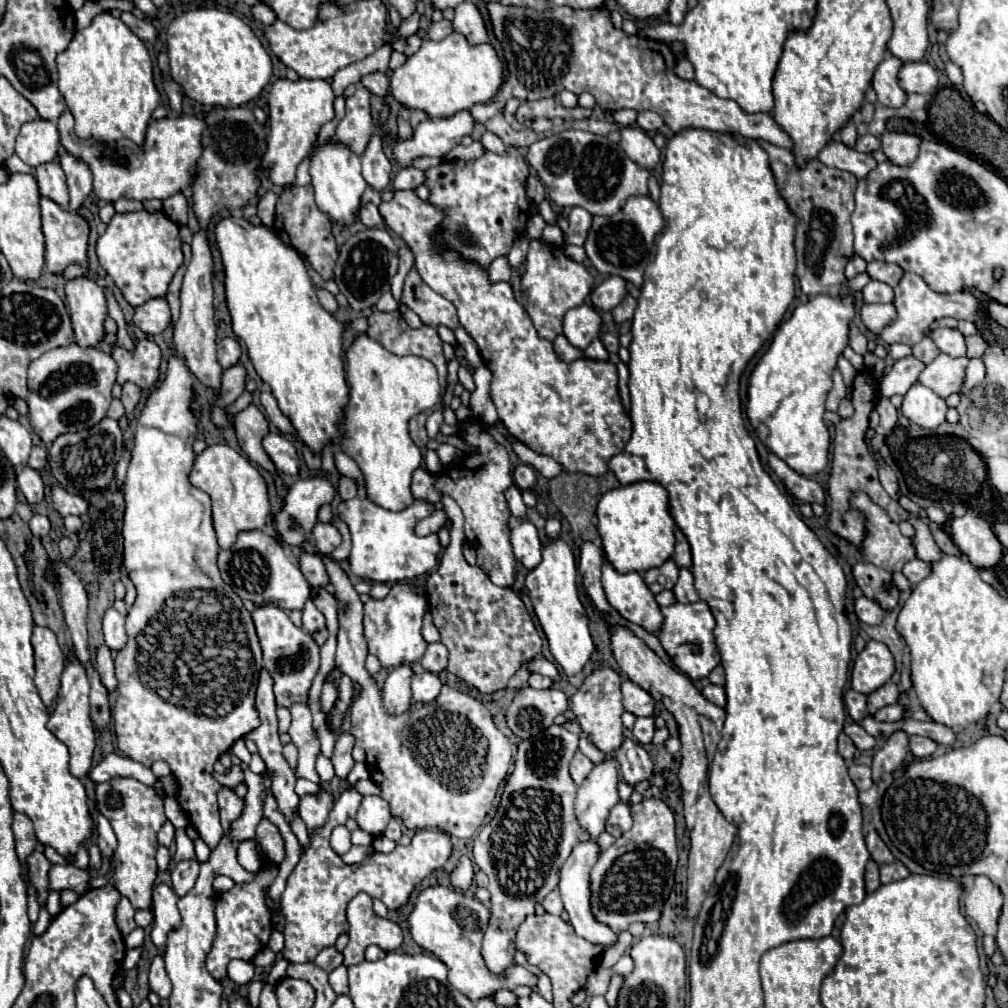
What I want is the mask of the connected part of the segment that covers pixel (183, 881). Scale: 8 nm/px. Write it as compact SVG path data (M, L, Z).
M180 861L172 871L172 887L178 897L184 897L196 883L198 877L198 861Z

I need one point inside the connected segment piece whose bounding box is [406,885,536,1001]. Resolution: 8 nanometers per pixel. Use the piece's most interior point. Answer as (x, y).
(448, 923)

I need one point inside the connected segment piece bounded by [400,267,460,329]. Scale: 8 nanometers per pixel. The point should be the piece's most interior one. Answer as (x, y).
(431, 307)

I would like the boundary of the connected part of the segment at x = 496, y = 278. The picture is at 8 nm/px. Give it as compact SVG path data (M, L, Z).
M498 257L492 261L490 269L488 269L488 279L490 283L500 283L500 281L508 281L510 279L510 267L508 267L508 261L506 257Z

